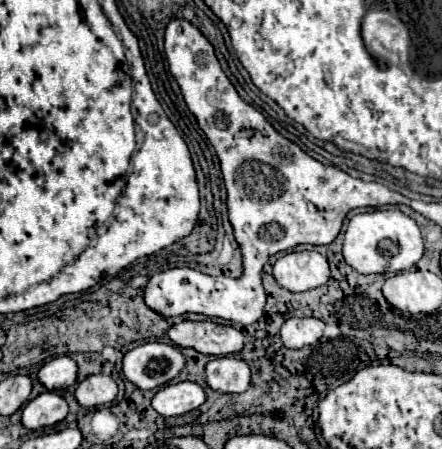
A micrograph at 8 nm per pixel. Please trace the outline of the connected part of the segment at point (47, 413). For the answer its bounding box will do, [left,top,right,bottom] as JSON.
[22,392,68,430]

